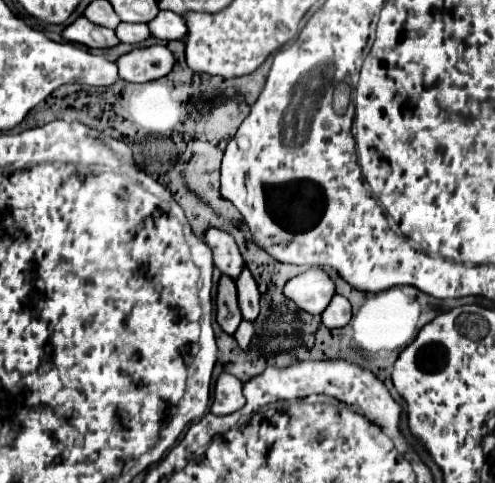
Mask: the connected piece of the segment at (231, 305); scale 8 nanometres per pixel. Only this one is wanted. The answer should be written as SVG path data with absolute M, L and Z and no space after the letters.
M221 275L219 283L217 283L215 309L217 309L217 323L221 325L221 329L225 333L233 335L243 317L241 317L241 311L239 311L239 305L237 305L235 281L231 281L231 277Z

